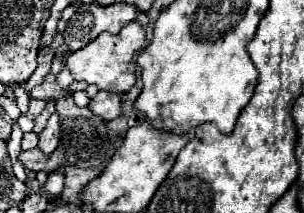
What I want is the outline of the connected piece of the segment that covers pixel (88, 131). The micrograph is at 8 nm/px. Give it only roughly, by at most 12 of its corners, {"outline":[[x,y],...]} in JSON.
{"outline":[[70,96],[56,100],[60,146],[34,148],[20,162],[34,172],[106,166],[108,128]]}

